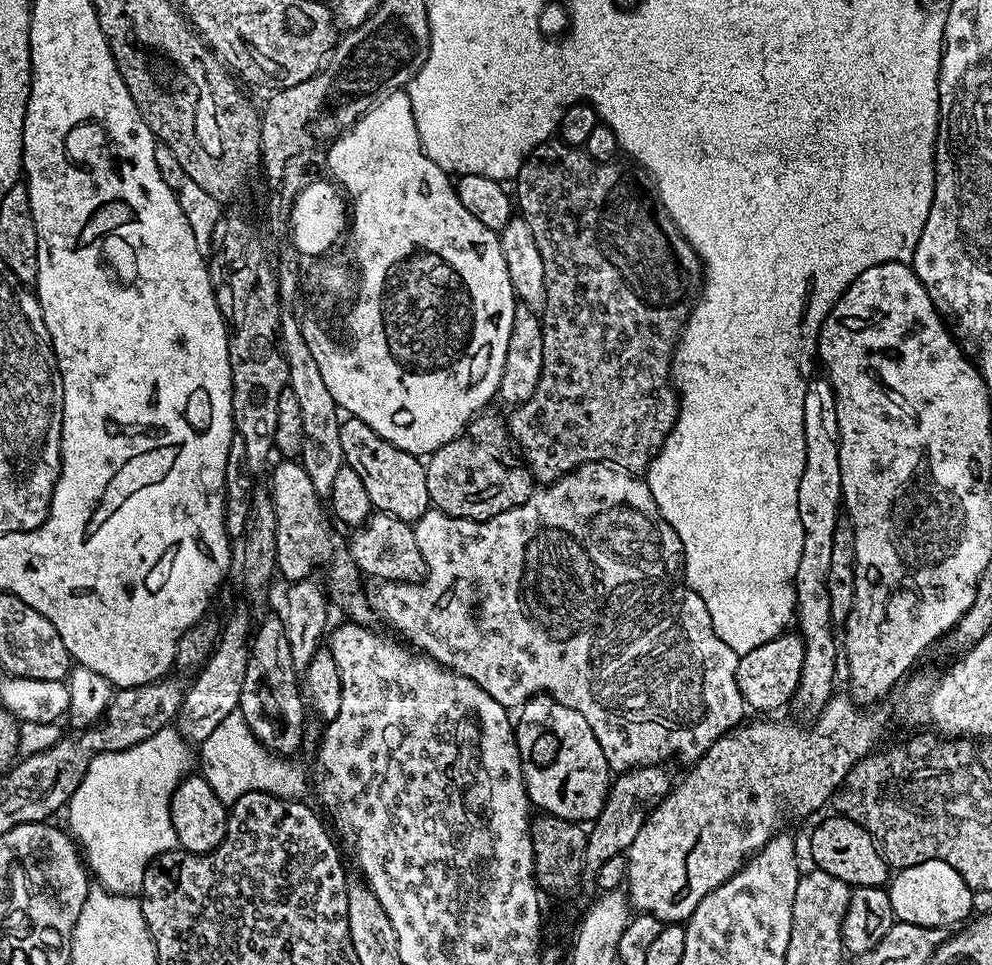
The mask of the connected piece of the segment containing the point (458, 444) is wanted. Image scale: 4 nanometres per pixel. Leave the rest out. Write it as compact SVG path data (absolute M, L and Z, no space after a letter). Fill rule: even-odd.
M477 415L464 431L426 460L431 507L463 520L488 520L527 502L534 491L532 471L514 451L505 417Z

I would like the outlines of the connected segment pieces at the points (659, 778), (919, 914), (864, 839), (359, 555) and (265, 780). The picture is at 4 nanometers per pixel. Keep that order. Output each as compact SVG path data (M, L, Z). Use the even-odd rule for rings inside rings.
M660 766L630 768L613 779L608 801L590 824L586 842L588 860L584 863L585 873L595 874L602 866L602 862L606 862L606 858L627 853L630 842L634 842L638 830L642 830L646 818L667 798L674 787L674 780L671 780L664 770Z
M927 860L917 866L899 869L893 875L887 893L893 917L903 924L950 928L963 923L973 909L973 889L952 866L941 860Z
M831 814L812 832L808 848L817 869L826 874L834 874L852 888L884 888L890 880L890 865L880 853L880 845L863 824L839 814Z
M373 511L368 521L355 529L351 536L352 540L347 541L348 552L365 577L373 576L376 582L419 584L428 573L422 550L418 550L416 529L409 521Z
M238 710L232 712L230 718L226 718L198 748L198 764L204 767L202 775L226 806L236 804L247 792L265 792L284 800L300 800L308 784L304 781L303 770L295 768L292 763L291 759L264 748L262 742L254 738L250 726L246 726L246 718L242 718Z

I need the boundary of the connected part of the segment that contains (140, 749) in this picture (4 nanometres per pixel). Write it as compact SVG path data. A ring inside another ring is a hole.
M172 726L158 730L158 734L138 746L122 752L102 752L92 758L88 772L80 779L78 790L66 805L66 813L67 827L82 845L87 865L95 879L96 876L100 879L97 880L99 887L117 896L136 896L143 889L144 877L148 875L154 861L177 847L176 827L172 825L172 796L181 781L193 771L192 764L194 768L194 752L189 741Z

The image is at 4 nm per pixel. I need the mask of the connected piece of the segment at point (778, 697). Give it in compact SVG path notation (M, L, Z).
M783 632L770 642L762 643L741 656L735 681L738 682L739 693L745 705L758 714L774 714L774 712L795 697L798 682L801 680L802 661L805 658L805 646L799 633Z

